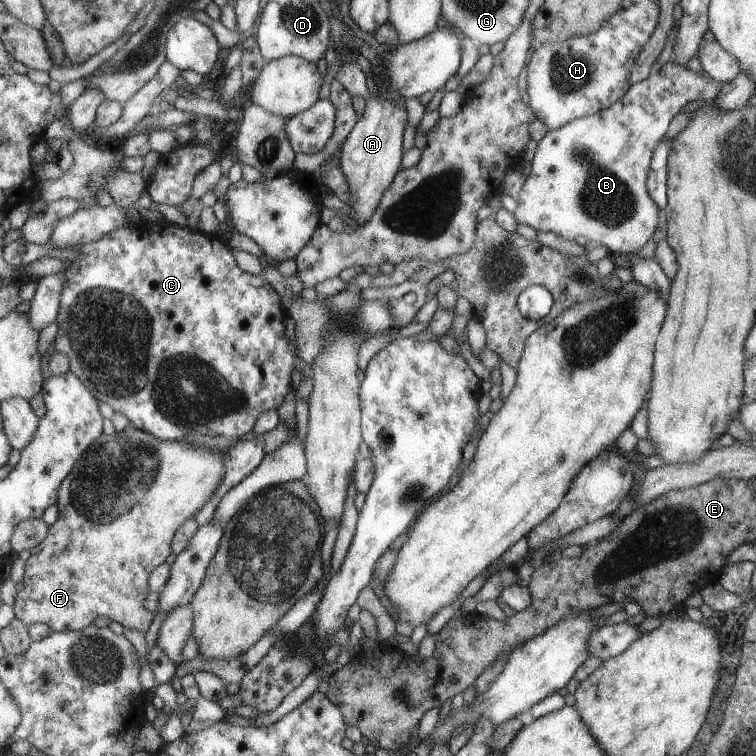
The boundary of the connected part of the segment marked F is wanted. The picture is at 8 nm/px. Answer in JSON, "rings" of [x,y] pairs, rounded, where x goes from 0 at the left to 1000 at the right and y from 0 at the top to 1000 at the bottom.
{"rings":[[[175,561],[149,575],[135,574],[85,638],[78,684],[63,712],[42,728],[34,743],[33,776],[19,802],[21,815],[38,827],[61,824],[71,835],[85,836],[111,833],[132,815],[144,815],[172,833],[193,837],[204,815],[190,804],[200,758],[222,741],[233,702],[284,655],[296,635],[298,611],[291,593],[212,582]]]}

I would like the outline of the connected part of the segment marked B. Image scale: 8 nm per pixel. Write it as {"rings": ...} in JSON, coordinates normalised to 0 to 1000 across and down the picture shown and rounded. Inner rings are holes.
{"rings":[[[868,77],[860,101],[836,112],[824,130],[815,132],[808,142],[783,153],[758,159],[743,169],[728,171],[712,187],[706,209],[700,216],[701,230],[685,262],[681,262],[685,274],[679,282],[687,296],[701,296],[712,308],[733,307],[751,316],[772,312],[778,319],[803,325],[810,339],[843,335],[864,316],[872,296],[873,275],[856,250],[862,201],[866,201],[868,190],[881,177],[886,159],[902,146],[905,138],[918,132],[944,132],[952,114],[956,111],[934,98],[901,90],[889,79],[873,85],[873,77]]]}

